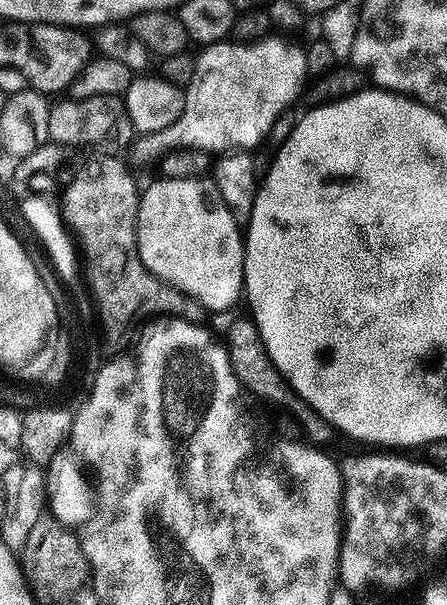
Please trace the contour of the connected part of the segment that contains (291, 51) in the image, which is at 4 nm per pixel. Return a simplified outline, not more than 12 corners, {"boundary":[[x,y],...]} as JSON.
{"boundary":[[207,44],[170,129],[131,162],[259,148],[306,87],[305,48]]}

